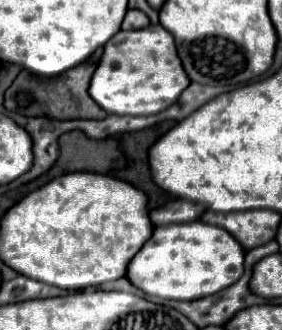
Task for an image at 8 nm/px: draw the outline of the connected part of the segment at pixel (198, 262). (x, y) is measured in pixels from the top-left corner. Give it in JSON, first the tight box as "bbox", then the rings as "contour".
{"bbox":[126,221,246,301],"contour":[[[204,221],[172,223],[154,229],[154,235],[130,261],[126,277],[146,295],[192,301],[236,283],[244,273],[244,255],[246,249],[222,227]]]}

